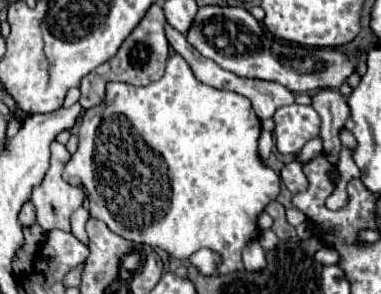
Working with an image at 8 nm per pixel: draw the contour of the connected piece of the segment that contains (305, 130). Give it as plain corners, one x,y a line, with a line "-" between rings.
285,105
273,113
275,141
279,153
297,157
301,147
319,135
321,117
309,105

